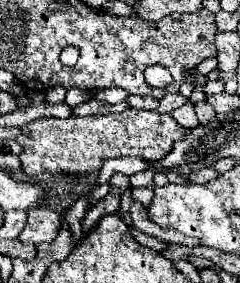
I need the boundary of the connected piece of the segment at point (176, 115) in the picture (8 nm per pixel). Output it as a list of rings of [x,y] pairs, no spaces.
[[[187,101],[185,105],[181,105],[179,109],[173,109],[171,113],[169,113],[181,127],[185,127],[185,129],[193,129],[193,127],[197,127],[199,125],[199,121],[197,121],[197,115],[195,115],[195,111],[193,111],[193,103],[191,101]]]

